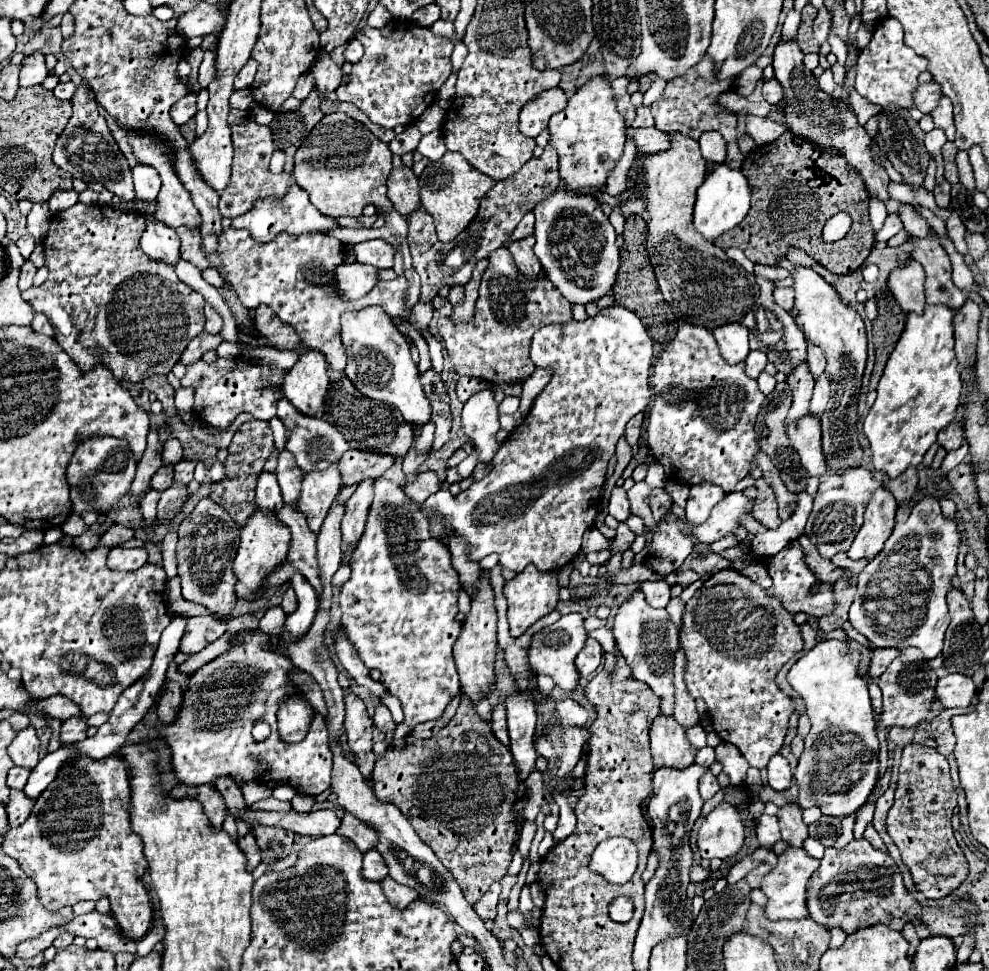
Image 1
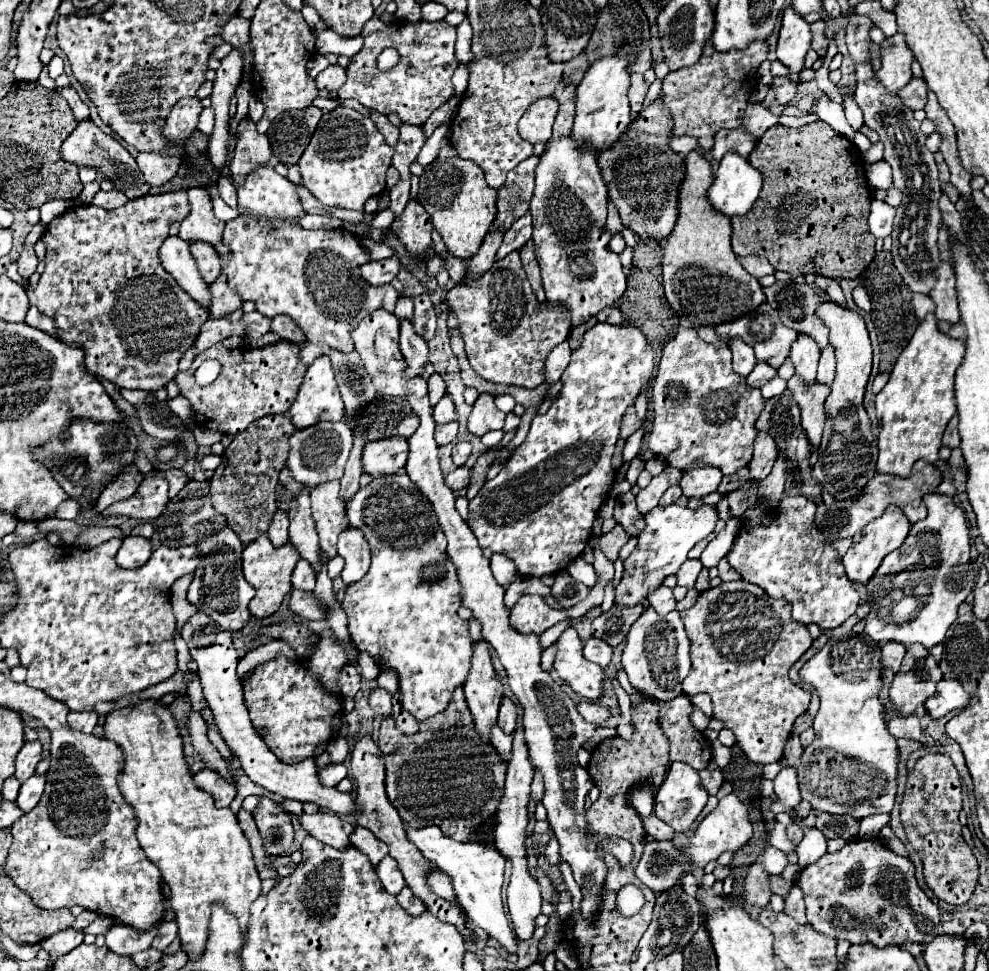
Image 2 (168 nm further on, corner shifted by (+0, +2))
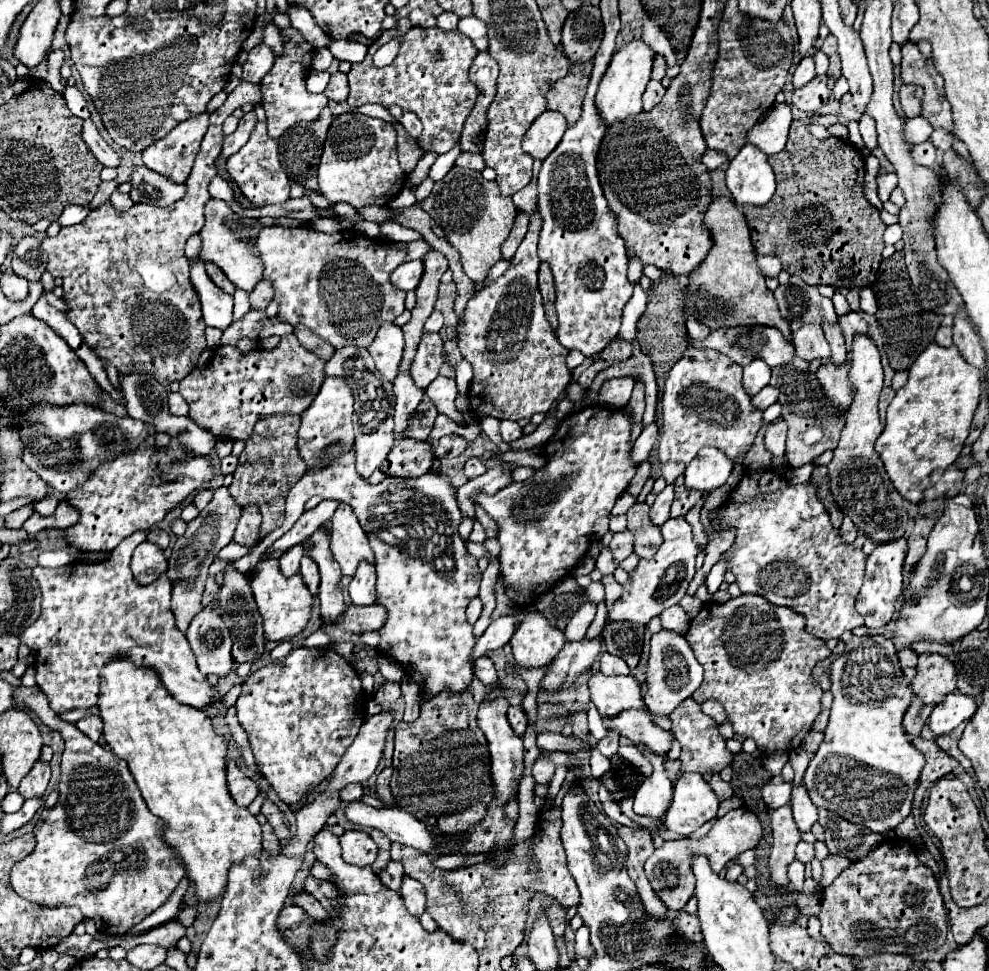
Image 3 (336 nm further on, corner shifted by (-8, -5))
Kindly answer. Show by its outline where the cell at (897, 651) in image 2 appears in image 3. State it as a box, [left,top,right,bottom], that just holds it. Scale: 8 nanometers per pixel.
[899,647,917,681]

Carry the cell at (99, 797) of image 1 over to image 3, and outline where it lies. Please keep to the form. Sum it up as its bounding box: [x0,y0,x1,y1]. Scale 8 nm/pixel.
[11,687,185,935]

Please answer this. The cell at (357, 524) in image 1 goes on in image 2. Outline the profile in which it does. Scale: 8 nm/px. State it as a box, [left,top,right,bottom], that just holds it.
[337,526,371,584]

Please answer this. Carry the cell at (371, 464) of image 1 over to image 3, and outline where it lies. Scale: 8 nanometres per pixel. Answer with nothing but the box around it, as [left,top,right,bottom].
[381,439,435,477]

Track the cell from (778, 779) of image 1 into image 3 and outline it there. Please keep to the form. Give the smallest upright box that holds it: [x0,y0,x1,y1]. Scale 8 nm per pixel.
[791,785,817,833]

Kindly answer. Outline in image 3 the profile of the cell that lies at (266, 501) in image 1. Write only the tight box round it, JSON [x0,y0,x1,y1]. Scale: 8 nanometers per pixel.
[279,545,305,577]

